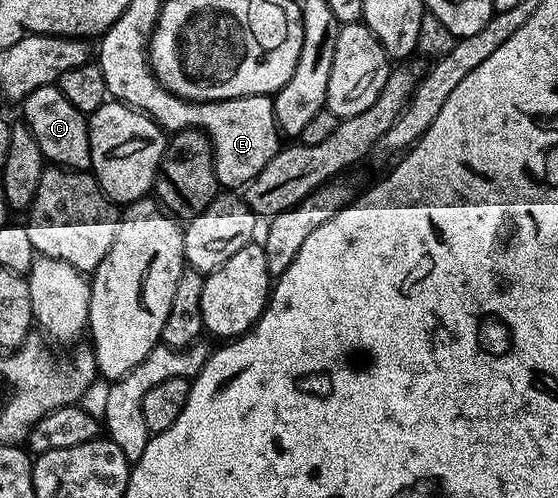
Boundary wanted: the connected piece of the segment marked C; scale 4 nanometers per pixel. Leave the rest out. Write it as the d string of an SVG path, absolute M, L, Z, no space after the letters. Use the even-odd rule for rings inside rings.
M58 85L42 86L29 92L21 103L22 121L33 132L44 159L59 168L87 172L91 170L91 149L87 131L88 115L82 114L59 91Z

